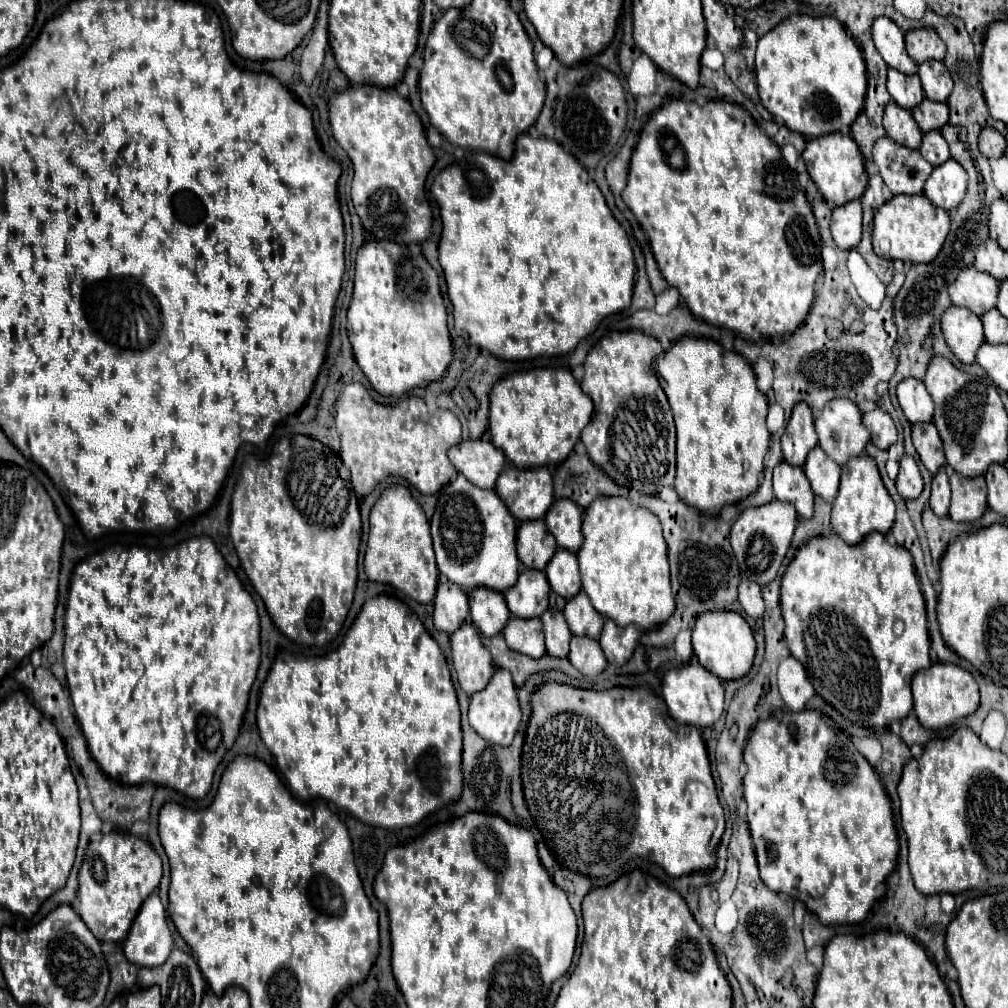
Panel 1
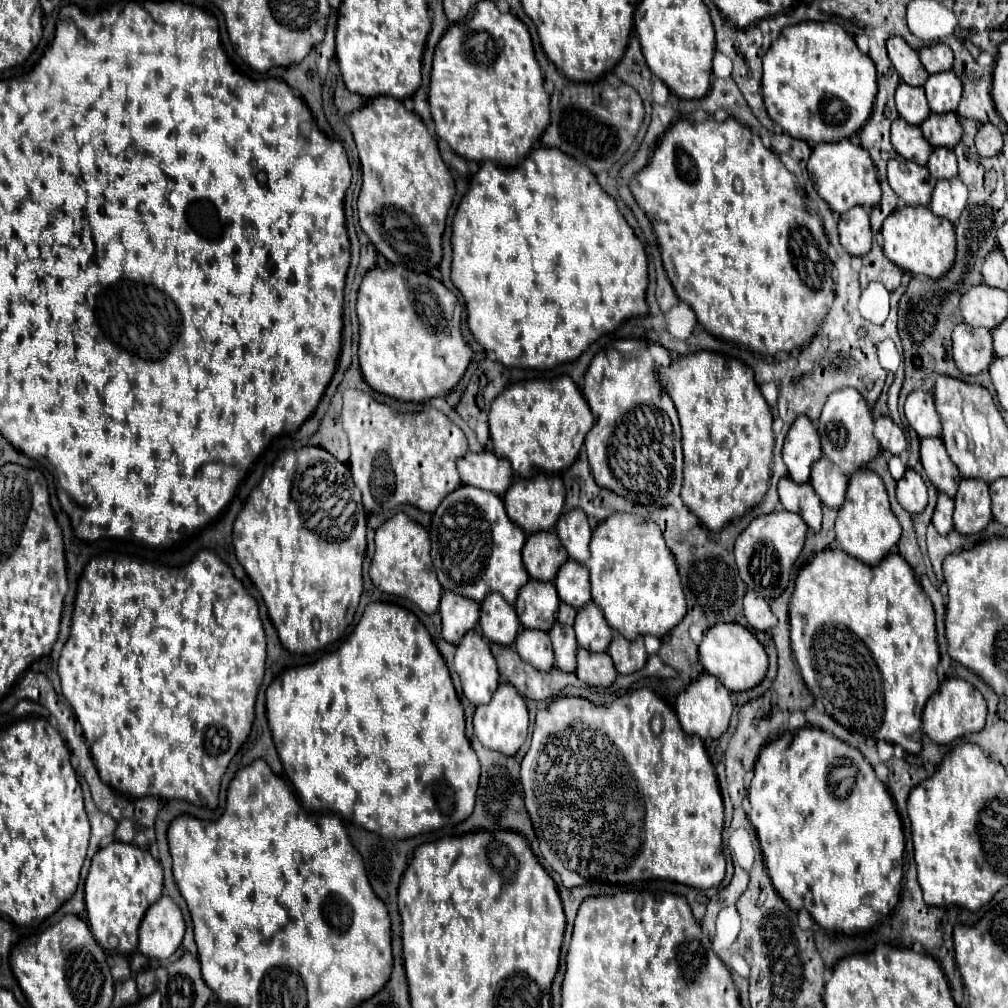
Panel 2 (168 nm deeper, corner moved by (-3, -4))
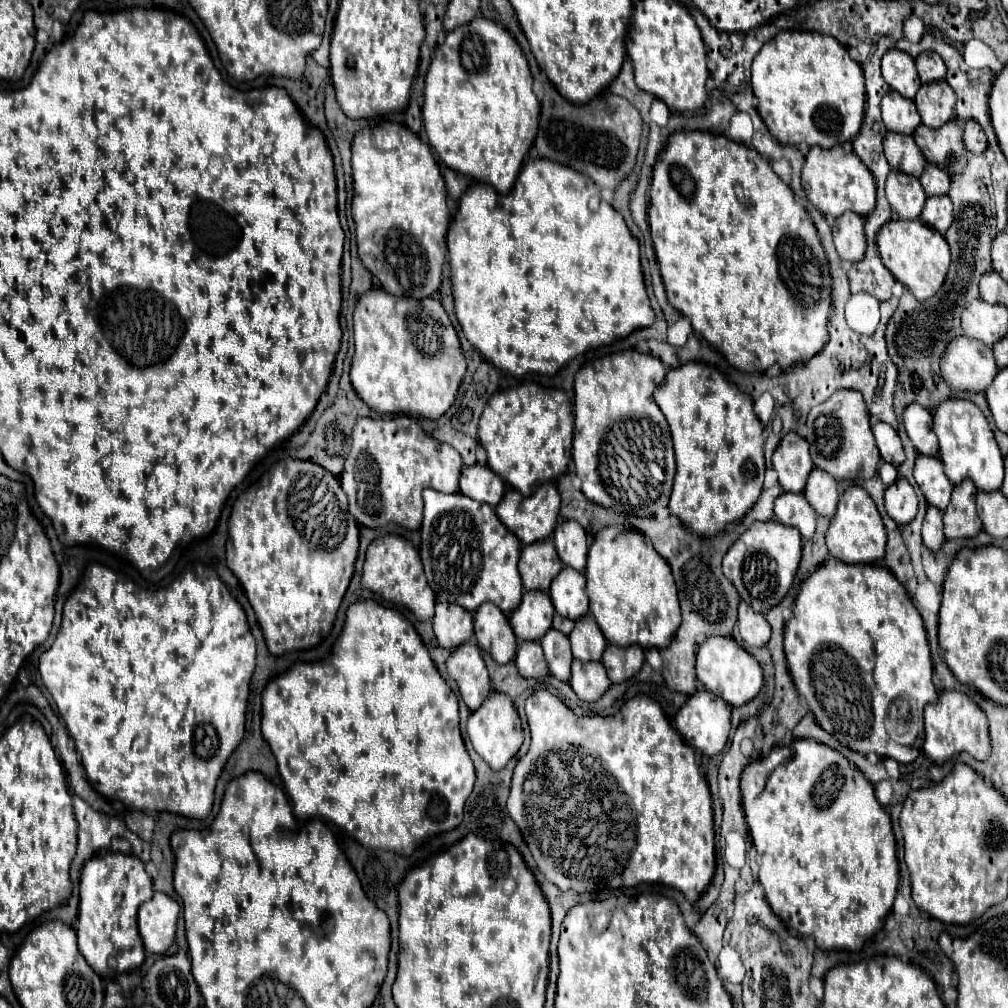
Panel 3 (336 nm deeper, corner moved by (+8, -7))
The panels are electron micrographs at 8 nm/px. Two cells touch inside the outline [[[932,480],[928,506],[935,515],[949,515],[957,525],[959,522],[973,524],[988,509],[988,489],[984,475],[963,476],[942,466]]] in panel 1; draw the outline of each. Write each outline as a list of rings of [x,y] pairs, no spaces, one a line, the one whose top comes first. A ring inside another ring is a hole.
[[[947,466],[939,467],[938,472],[933,475],[931,484],[931,495],[928,506],[937,516],[947,516],[950,505],[950,470]]]
[[[951,471],[949,483],[951,490],[949,518],[957,525],[959,522],[973,524],[988,509],[988,489],[984,475],[968,477]]]

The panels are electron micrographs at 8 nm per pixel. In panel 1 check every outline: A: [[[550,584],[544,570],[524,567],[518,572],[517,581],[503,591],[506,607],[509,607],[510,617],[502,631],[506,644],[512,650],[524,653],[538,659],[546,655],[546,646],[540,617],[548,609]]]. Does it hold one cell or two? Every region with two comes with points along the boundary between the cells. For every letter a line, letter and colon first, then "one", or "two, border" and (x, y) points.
A: two, border (510, 615), (522, 618), (539, 617)

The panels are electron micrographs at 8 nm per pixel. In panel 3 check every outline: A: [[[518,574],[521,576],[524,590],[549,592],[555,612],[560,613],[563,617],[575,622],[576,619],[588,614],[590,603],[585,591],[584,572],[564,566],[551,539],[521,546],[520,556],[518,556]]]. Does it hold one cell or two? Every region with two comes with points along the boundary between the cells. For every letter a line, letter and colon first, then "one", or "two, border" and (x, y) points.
A: two, border (564, 566), (552, 579), (548, 591)

